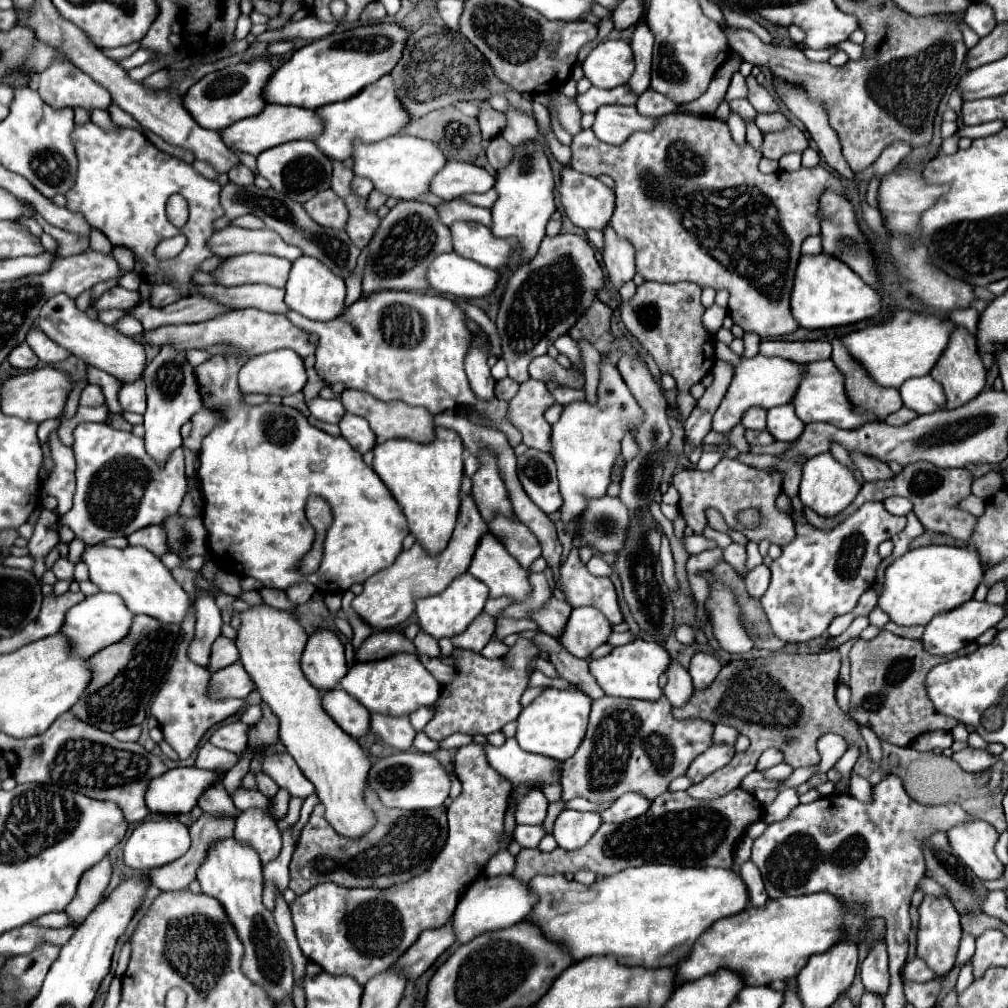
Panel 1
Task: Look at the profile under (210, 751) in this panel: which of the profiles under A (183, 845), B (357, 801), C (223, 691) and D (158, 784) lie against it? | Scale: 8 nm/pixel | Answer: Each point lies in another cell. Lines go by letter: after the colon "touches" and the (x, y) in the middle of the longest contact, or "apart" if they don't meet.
A: apart
B: apart
C: apart
D: touches (208, 770)

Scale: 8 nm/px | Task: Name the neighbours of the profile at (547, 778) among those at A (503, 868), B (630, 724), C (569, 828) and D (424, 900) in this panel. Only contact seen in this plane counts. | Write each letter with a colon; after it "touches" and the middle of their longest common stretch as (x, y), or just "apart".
A: apart
B: touches (561, 772)
C: apart
D: touches (495, 769)

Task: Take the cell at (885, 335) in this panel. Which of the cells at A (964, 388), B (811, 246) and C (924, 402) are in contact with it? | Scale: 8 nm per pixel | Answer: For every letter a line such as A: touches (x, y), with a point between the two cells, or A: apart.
A: touches (943, 349)
B: apart
C: touches (913, 376)

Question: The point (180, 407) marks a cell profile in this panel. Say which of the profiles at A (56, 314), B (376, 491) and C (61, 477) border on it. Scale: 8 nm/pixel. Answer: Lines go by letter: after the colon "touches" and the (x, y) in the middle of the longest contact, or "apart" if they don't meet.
A: touches (143, 371)
B: touches (199, 386)
C: apart

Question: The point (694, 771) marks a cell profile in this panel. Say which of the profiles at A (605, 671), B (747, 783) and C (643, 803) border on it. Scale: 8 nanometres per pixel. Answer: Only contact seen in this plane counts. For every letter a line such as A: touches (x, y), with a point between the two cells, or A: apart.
A: apart
B: apart
C: apart

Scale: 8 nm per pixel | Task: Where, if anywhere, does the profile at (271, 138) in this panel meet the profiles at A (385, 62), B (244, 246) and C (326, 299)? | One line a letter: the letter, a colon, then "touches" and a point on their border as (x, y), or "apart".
A: touches (291, 105)
B: apart
C: apart

